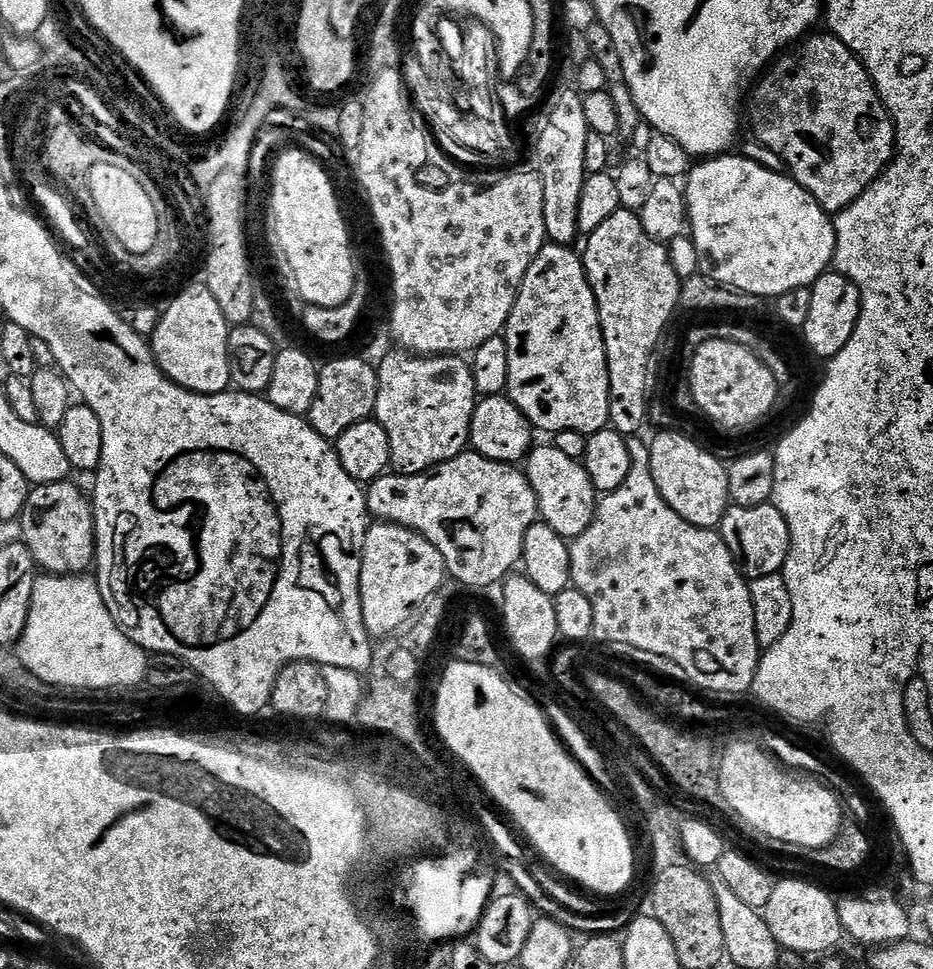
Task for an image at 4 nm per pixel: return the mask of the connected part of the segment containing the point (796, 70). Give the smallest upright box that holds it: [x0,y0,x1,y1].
[751,34,896,214]

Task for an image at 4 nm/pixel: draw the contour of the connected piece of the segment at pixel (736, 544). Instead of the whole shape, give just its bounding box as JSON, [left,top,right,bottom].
[718,502,792,581]

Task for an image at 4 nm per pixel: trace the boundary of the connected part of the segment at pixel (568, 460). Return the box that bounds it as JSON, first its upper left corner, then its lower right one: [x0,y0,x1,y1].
[526,445,598,540]

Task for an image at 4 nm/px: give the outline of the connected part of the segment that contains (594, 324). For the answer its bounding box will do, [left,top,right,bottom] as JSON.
[502,243,611,432]

